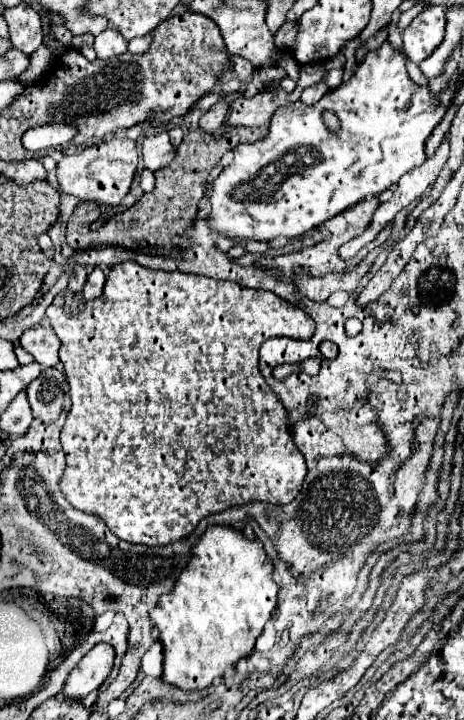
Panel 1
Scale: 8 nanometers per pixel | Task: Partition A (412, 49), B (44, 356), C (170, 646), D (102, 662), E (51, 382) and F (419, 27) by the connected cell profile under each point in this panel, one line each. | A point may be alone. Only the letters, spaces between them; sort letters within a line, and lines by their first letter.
A F
B
C
D
E

